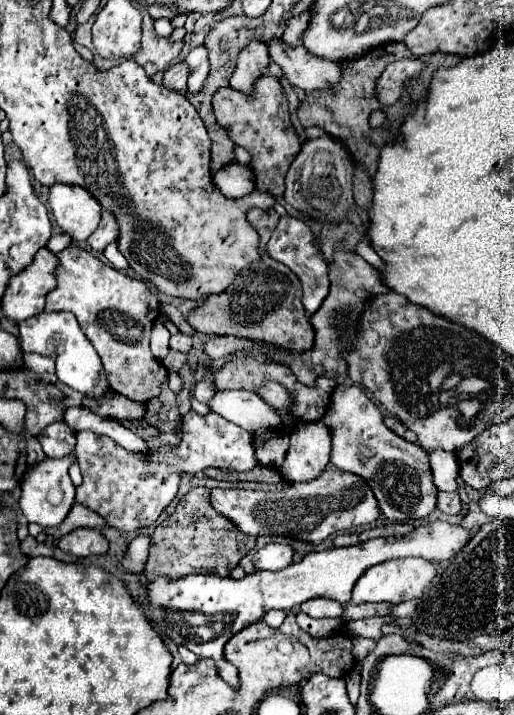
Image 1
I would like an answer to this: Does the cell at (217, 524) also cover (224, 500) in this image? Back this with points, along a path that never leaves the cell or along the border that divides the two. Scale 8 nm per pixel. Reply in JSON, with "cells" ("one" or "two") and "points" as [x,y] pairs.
{"cells":"two","points":[[211,490],[210,504],[212,508],[228,518],[236,526],[237,531],[243,532],[245,535],[257,537]]}

